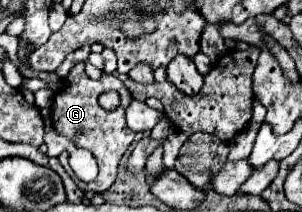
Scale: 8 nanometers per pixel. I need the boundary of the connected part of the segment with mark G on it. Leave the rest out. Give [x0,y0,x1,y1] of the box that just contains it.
[52,64,134,192]

